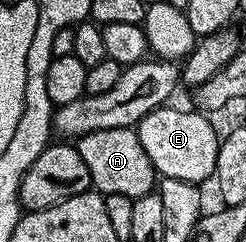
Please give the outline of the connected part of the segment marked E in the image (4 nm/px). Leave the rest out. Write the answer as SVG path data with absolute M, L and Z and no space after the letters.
M165 110L160 114L154 115L144 125L143 131L147 146L151 150L151 154L159 166L161 175L166 181L187 182L191 186L204 189L206 187L205 184L211 183L212 180L214 183L220 177L227 136L221 133L221 128L217 125L220 123L212 116L196 116L190 112L180 110L174 110L174 112L169 111Z

